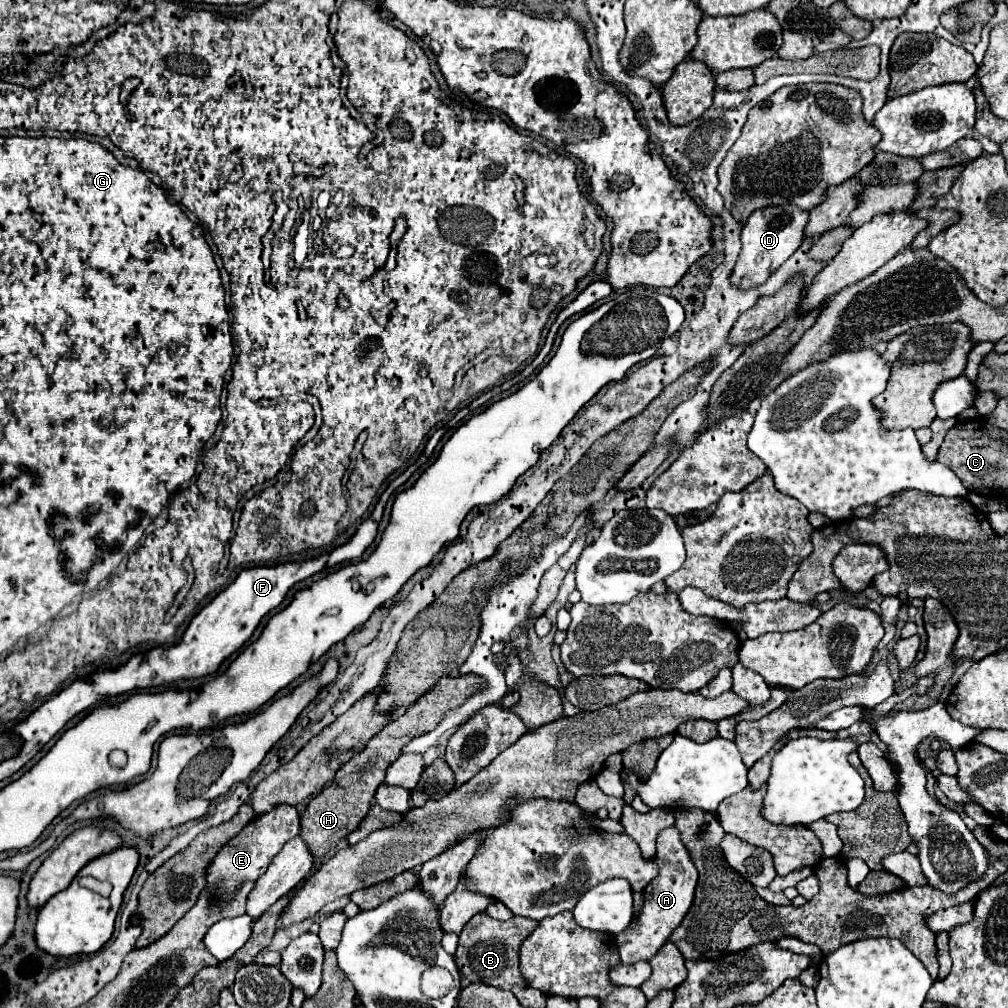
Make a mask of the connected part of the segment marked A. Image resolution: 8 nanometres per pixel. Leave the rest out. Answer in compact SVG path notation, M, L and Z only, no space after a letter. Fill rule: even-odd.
M669 827L659 833L657 837L657 863L659 863L659 877L655 877L643 891L643 909L637 919L629 923L625 931L621 931L617 939L621 963L631 965L637 961L651 961L657 951L669 941L673 929L681 925L683 917L687 915L697 887L697 869L679 839L675 827Z

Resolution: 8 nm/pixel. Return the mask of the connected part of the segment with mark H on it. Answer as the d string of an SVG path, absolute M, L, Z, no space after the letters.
M475 673L457 675L457 677L455 675L443 677L431 691L427 691L413 705L409 705L397 719L391 721L391 725L387 725L383 731L379 731L367 743L367 747L361 753L357 753L353 759L349 759L337 771L337 775L333 779L333 785L325 787L319 795L315 795L307 803L305 813L301 815L299 837L307 843L309 853L313 855L313 865L317 865L331 849L337 847L337 843L341 839L345 839L351 831L357 829L357 825L363 821L369 807L373 805L375 791L383 783L383 777L385 777L385 771L387 771L389 763L393 763L401 755L401 749L411 739L433 731L441 723L441 719L447 715L447 711L453 711L453 709L461 707L483 685L485 685L483 677L479 677Z

